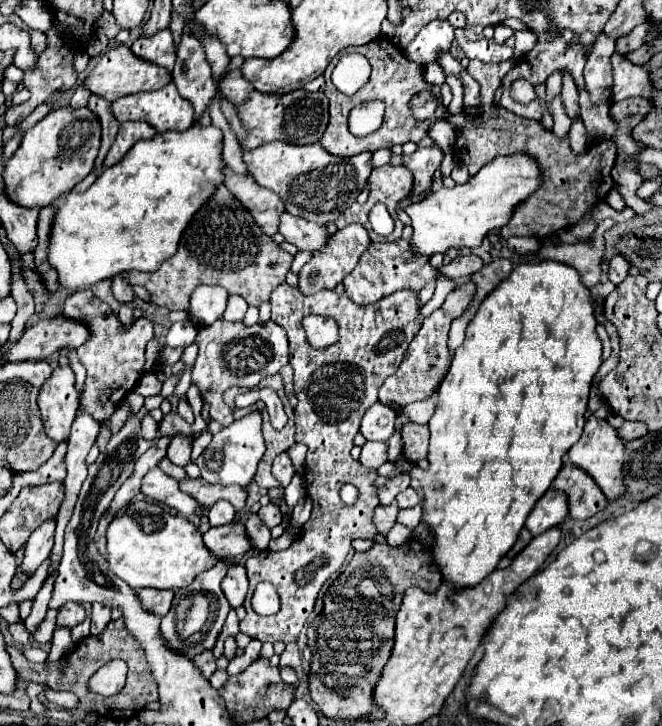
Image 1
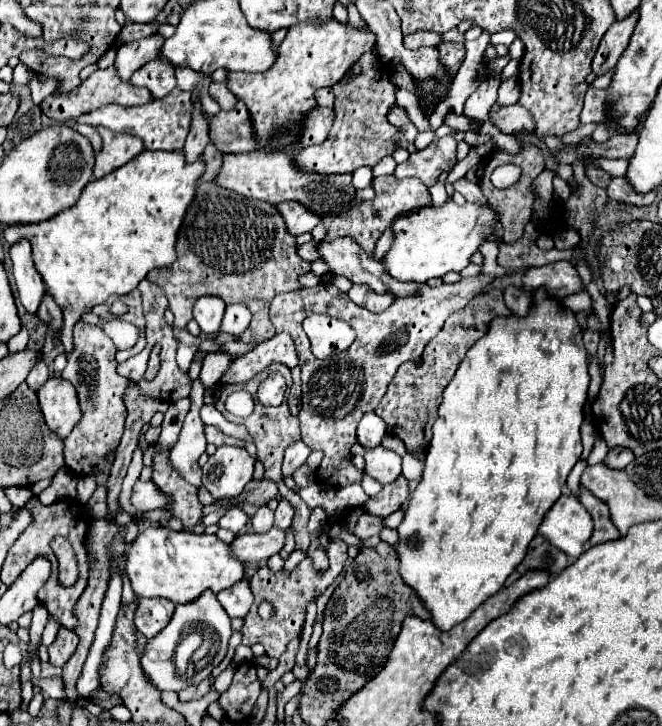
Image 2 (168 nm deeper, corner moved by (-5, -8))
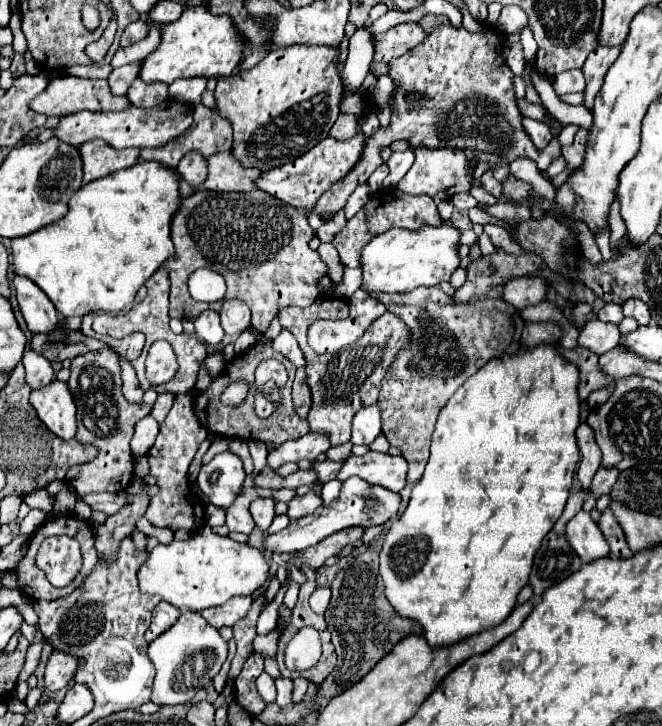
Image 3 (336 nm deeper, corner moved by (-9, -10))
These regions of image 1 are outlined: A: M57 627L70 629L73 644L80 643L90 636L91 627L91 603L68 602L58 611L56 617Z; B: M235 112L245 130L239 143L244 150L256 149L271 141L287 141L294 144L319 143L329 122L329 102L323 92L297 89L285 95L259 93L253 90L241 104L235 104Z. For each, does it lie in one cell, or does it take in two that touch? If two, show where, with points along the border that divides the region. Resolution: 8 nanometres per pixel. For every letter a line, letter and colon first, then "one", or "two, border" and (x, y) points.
A: two, border (79, 602), (85, 616), (70, 630)
B: one

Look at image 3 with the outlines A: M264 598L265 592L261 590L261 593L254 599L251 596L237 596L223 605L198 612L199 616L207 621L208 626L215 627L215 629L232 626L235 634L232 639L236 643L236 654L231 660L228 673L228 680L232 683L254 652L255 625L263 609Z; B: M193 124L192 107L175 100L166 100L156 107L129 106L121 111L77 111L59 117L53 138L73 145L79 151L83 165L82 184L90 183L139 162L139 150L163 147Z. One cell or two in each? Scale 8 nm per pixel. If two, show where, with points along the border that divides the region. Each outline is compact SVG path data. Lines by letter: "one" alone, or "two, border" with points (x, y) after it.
A: two, border (254, 599), (248, 611), (232, 626)
B: two, border (76, 147), (88, 140), (100, 138), (116, 149), (124, 149), (126, 147), (140, 149)

